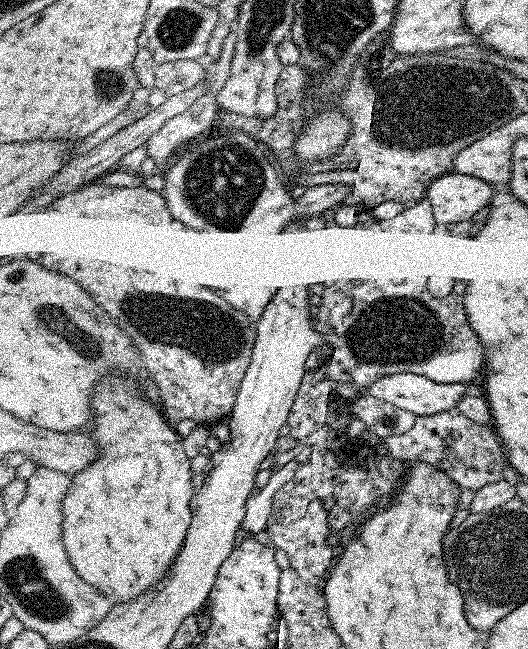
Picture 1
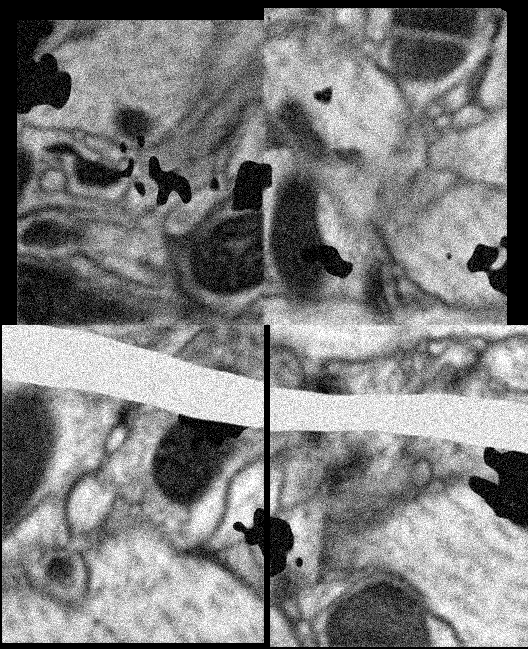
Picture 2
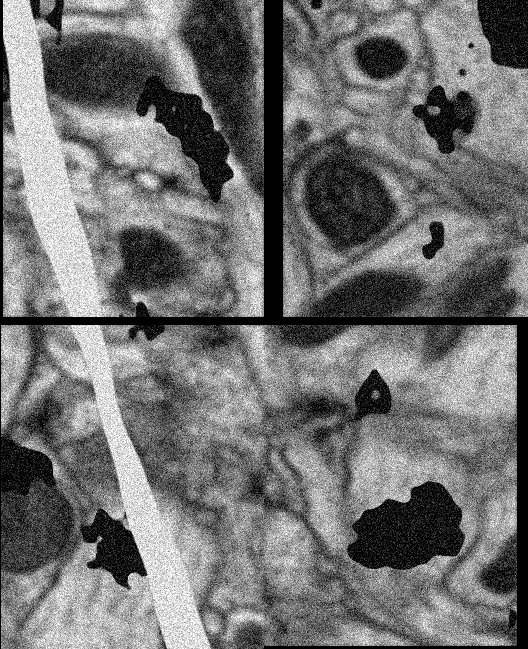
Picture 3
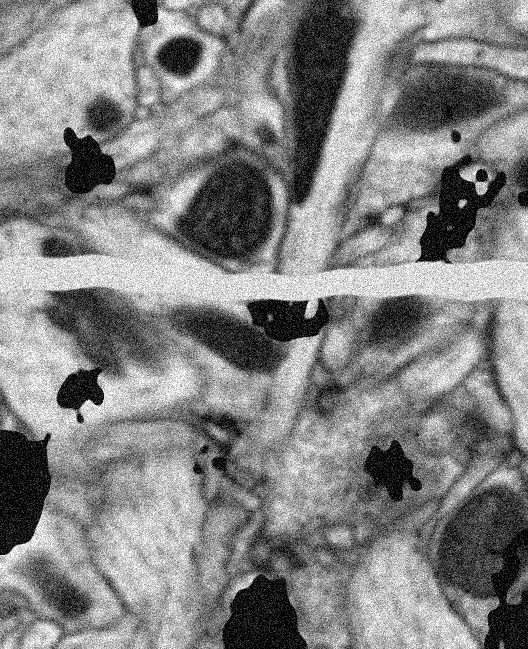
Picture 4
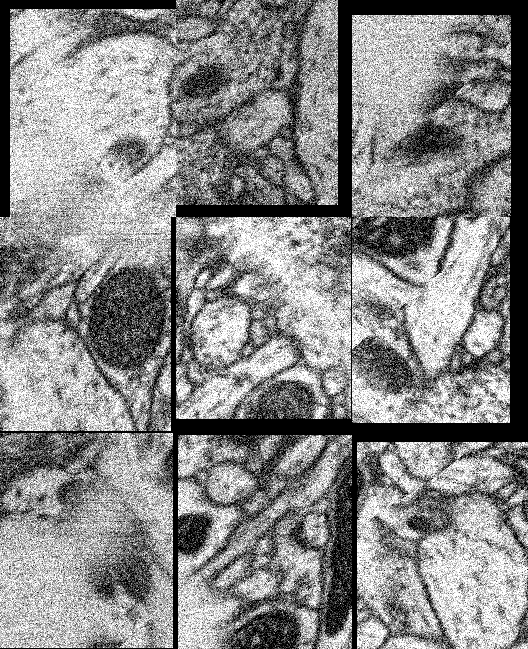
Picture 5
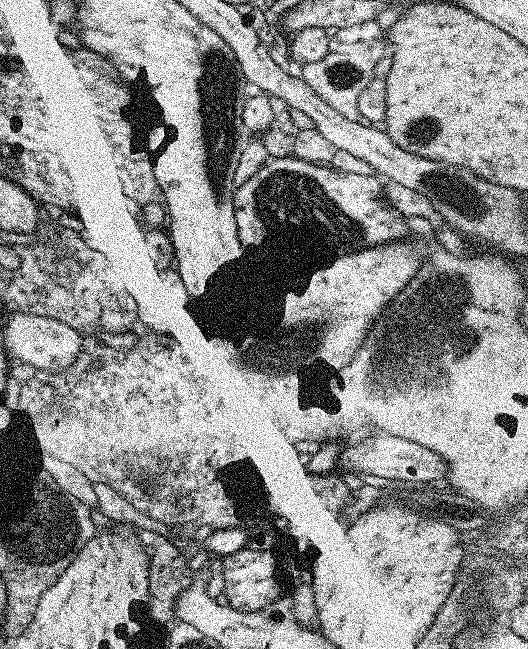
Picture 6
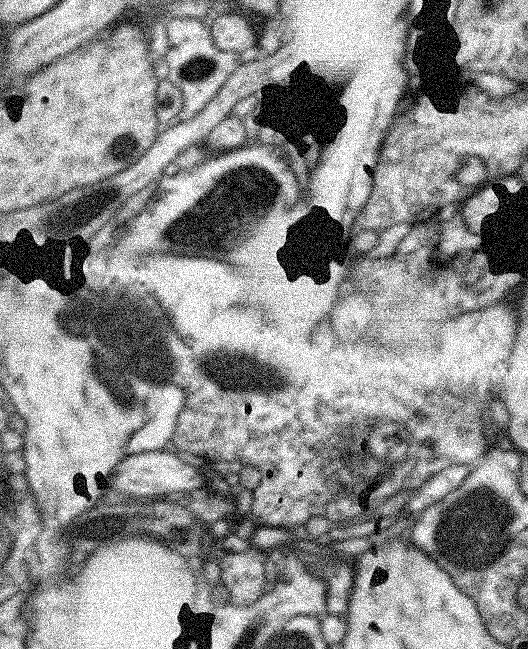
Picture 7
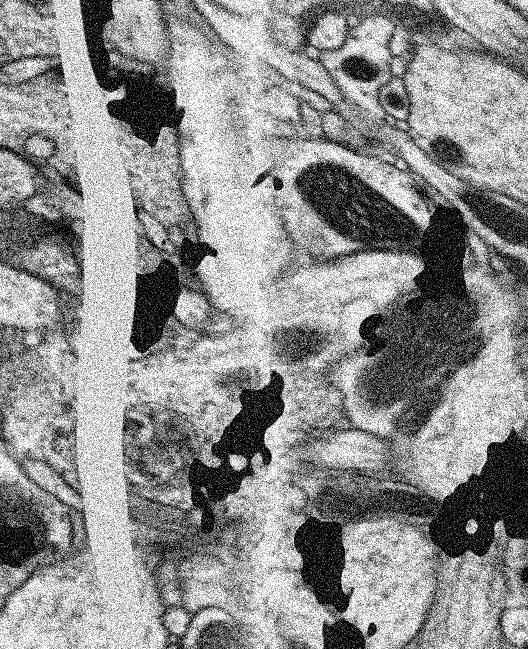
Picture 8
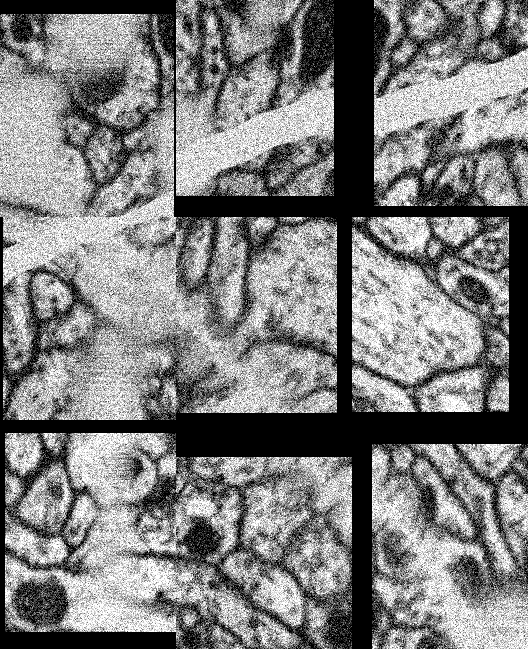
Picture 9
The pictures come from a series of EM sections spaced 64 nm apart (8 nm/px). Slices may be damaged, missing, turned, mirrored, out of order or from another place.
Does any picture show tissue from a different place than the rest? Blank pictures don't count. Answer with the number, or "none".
9

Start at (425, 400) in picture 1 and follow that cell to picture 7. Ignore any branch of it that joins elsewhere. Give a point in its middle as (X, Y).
(491, 333)

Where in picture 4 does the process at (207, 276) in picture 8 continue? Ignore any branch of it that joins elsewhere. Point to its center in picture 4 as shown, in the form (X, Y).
(352, 18)

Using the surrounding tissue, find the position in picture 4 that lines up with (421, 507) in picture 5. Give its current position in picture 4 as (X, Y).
(102, 485)

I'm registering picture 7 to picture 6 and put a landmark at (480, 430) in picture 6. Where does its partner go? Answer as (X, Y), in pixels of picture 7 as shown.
(79, 405)

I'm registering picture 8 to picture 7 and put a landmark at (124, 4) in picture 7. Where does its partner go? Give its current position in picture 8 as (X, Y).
(438, 4)

